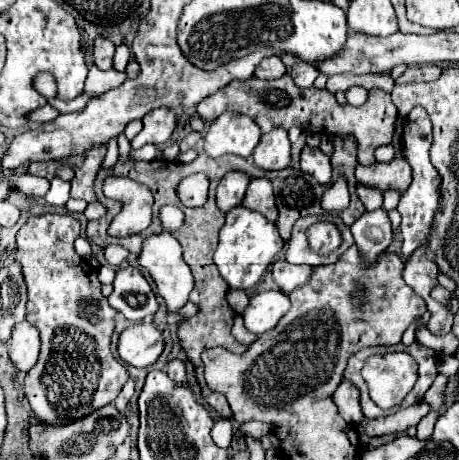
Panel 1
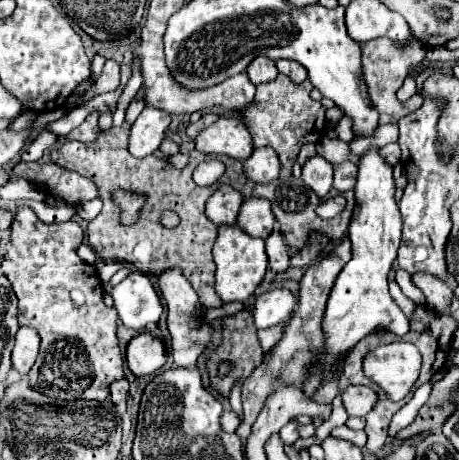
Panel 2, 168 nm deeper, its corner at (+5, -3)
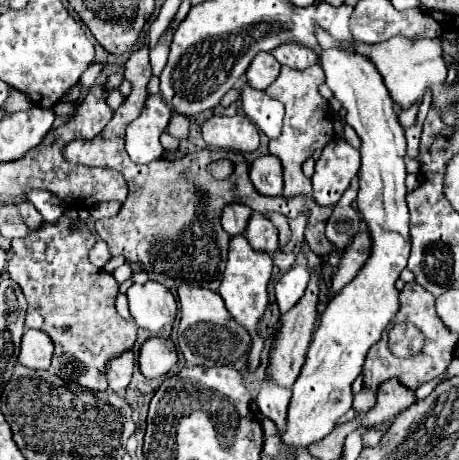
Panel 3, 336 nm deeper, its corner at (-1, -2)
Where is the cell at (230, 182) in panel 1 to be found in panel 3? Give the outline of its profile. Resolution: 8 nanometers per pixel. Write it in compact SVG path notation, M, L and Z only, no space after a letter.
M228 204L224 206L222 210L222 228L230 234L230 236L236 236L236 234L242 234L246 230L246 224L248 224L248 218L252 214L252 208L246 206L246 204Z

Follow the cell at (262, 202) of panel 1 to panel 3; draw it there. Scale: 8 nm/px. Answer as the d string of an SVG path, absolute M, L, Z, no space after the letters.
M260 212L252 214L252 218L248 220L246 238L254 250L264 250L264 252L278 250L278 230L266 214L260 214Z

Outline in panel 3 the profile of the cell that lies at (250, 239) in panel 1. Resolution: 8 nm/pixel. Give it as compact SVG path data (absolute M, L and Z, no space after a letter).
M236 234L230 238L230 250L228 250L228 260L226 260L226 270L222 274L222 282L220 282L220 296L226 304L226 310L232 314L232 318L236 322L240 322L244 328L250 330L250 336L254 338L252 340L252 346L250 346L250 352L248 352L248 372L256 372L258 364L260 364L260 352L264 348L264 336L256 334L256 326L258 326L258 320L262 318L266 306L268 306L268 282L270 282L270 274L272 274L272 256L270 254L264 254L264 252L258 252L258 250L252 250L250 242L246 240L244 234Z

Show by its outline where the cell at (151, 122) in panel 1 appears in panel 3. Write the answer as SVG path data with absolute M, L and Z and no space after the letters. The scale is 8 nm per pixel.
M160 92L148 96L142 114L126 128L126 152L136 164L148 164L164 154L160 134L172 118L170 106L162 100Z

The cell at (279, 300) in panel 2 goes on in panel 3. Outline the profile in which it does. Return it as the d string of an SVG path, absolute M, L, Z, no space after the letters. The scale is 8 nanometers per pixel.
M304 264L290 268L278 282L276 282L276 304L280 312L288 312L304 294L310 274Z

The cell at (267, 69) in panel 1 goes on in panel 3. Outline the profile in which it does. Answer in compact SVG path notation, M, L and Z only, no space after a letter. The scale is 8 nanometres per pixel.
M258 54L250 68L246 70L246 78L250 82L252 88L258 90L266 90L266 86L270 86L280 74L280 64L276 62L276 58L272 58L272 54Z

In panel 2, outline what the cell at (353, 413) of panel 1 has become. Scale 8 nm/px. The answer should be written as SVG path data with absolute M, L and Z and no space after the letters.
M350 385L342 395L343 405L349 416L366 417L378 401L378 393L370 387L356 387Z

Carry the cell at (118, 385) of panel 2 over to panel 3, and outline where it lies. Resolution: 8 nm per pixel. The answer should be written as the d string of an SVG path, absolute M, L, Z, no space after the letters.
M124 352L108 364L106 378L108 378L108 388L112 392L124 394L126 386L130 384L130 378L132 378L132 364L134 364L132 352Z

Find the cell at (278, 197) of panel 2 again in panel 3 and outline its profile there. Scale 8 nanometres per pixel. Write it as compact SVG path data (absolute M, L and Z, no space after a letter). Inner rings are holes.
M148 36L144 46L134 50L126 62L124 76L126 80L130 80L132 92L124 100L124 104L114 112L106 128L92 140L72 140L68 146L64 146L64 158L68 158L68 162L82 164L82 166L104 166L104 168L108 166L112 170L118 170L128 184L130 192L120 212L114 218L96 222L96 234L108 244L110 254L124 256L128 262L138 264L148 274L150 280L164 284L168 290L174 290L180 284L194 284L194 286L218 290L226 266L228 240L230 240L230 236L220 228L220 214L228 202L242 202L264 214L280 212L288 220L296 218L296 214L300 214L300 210L308 206L308 226L304 230L308 248L318 256L336 252L332 250L332 244L324 236L324 224L332 208L324 210L324 220L322 220L322 208L314 202L312 196L298 194L296 198L284 198L284 196L268 198L256 192L248 178L248 164L240 152L206 148L206 150L186 154L184 158L172 162L166 158L158 158L148 166L138 166L128 158L124 140L126 126L142 112L144 102L148 98L148 82L152 78L146 44L148 44ZM218 158L230 158L234 162L234 174L224 182L214 180L206 172L208 164L212 164Z

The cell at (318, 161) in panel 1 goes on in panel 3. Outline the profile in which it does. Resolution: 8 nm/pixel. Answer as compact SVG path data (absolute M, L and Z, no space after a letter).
M332 140L312 176L312 196L320 206L334 206L360 170L360 152L344 140Z

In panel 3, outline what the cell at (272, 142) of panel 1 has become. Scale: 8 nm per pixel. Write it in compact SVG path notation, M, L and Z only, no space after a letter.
M258 156L250 166L250 180L254 188L264 196L276 196L282 192L282 164L276 156Z

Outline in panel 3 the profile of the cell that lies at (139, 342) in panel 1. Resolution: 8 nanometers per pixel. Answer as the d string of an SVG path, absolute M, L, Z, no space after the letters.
M152 336L142 344L138 362L140 362L140 372L146 378L160 378L178 362L176 348L172 340Z

